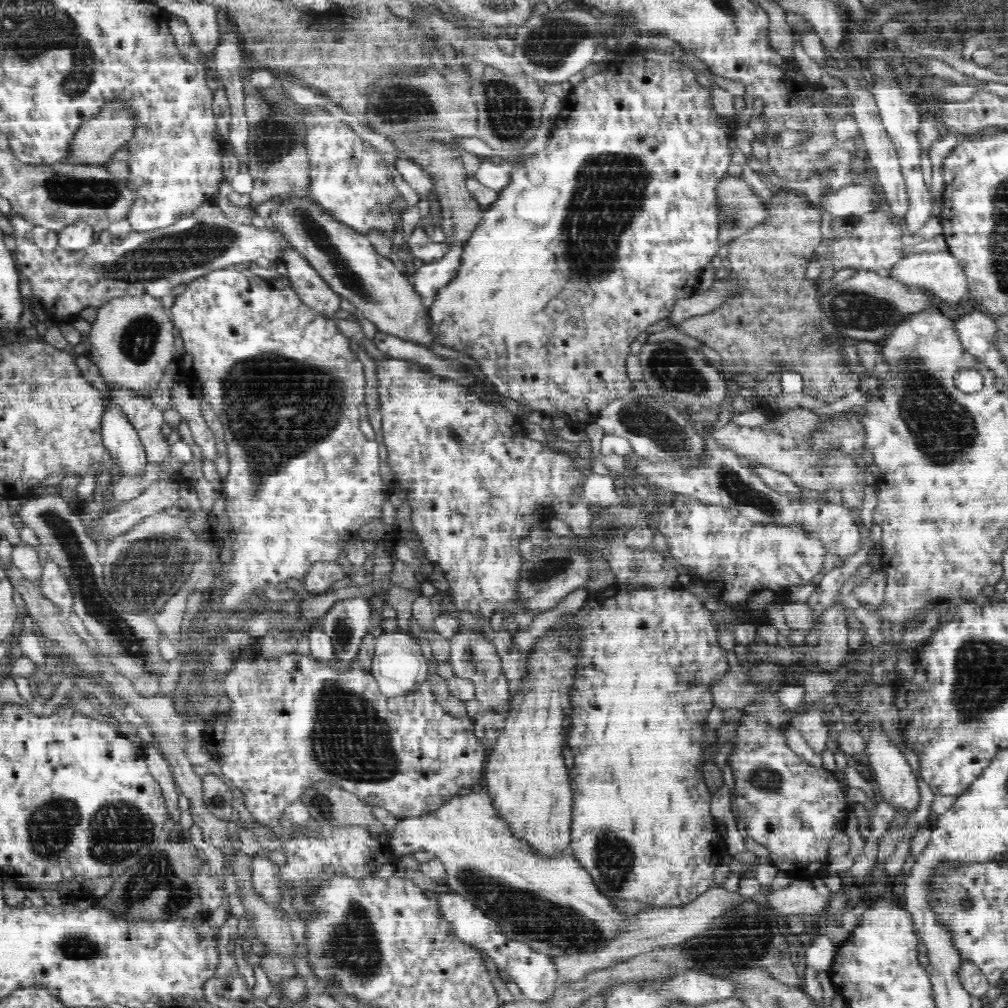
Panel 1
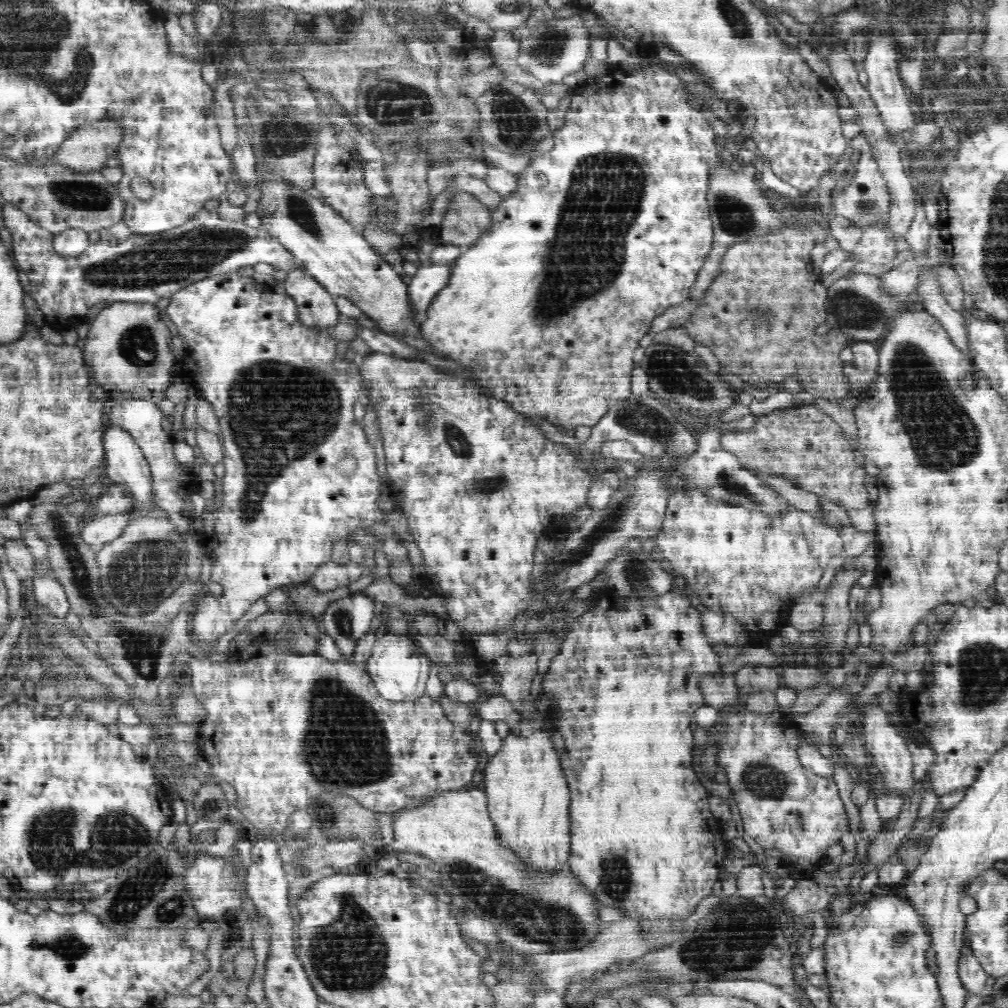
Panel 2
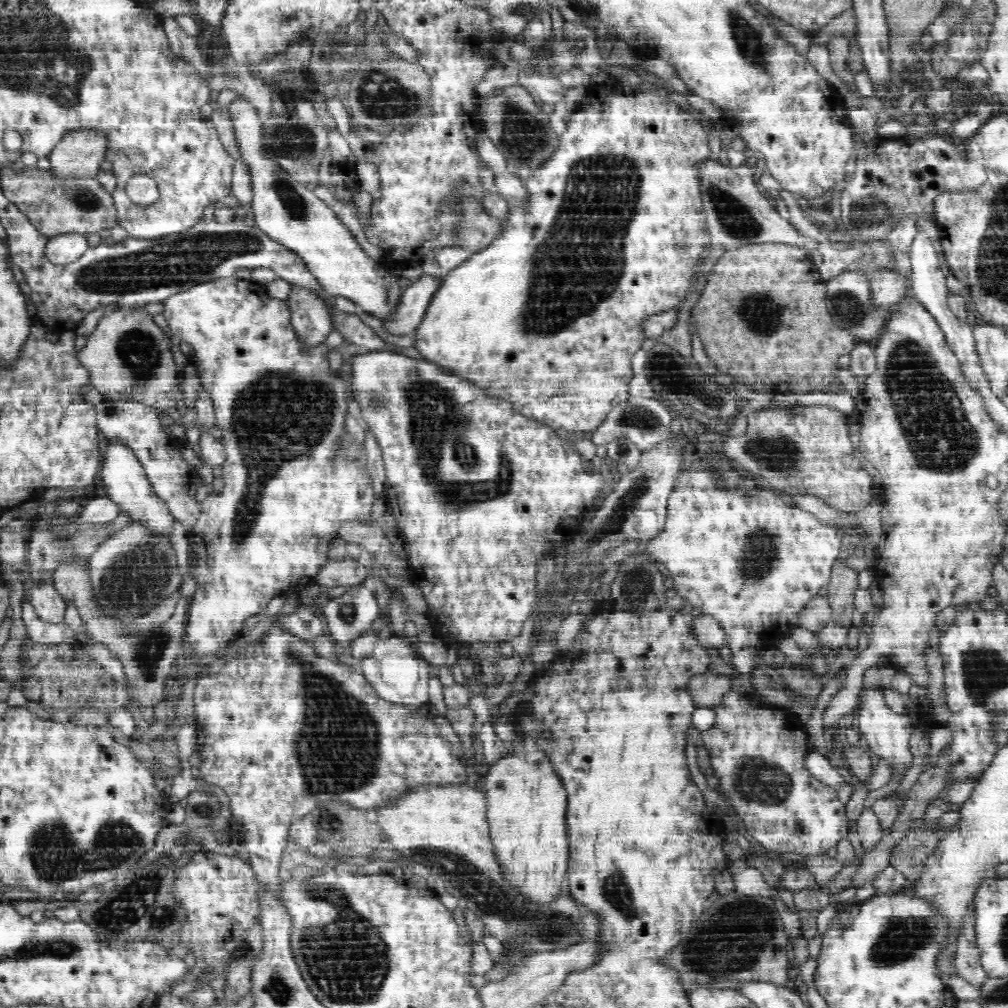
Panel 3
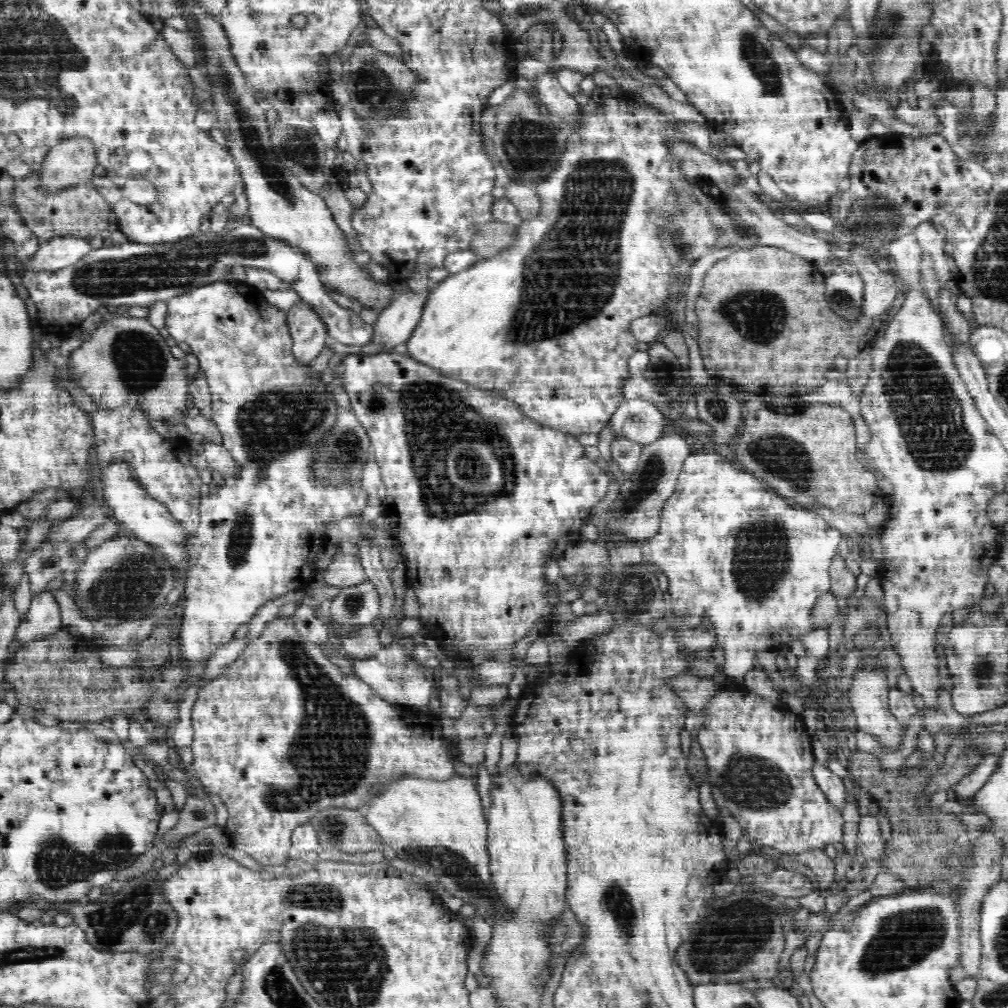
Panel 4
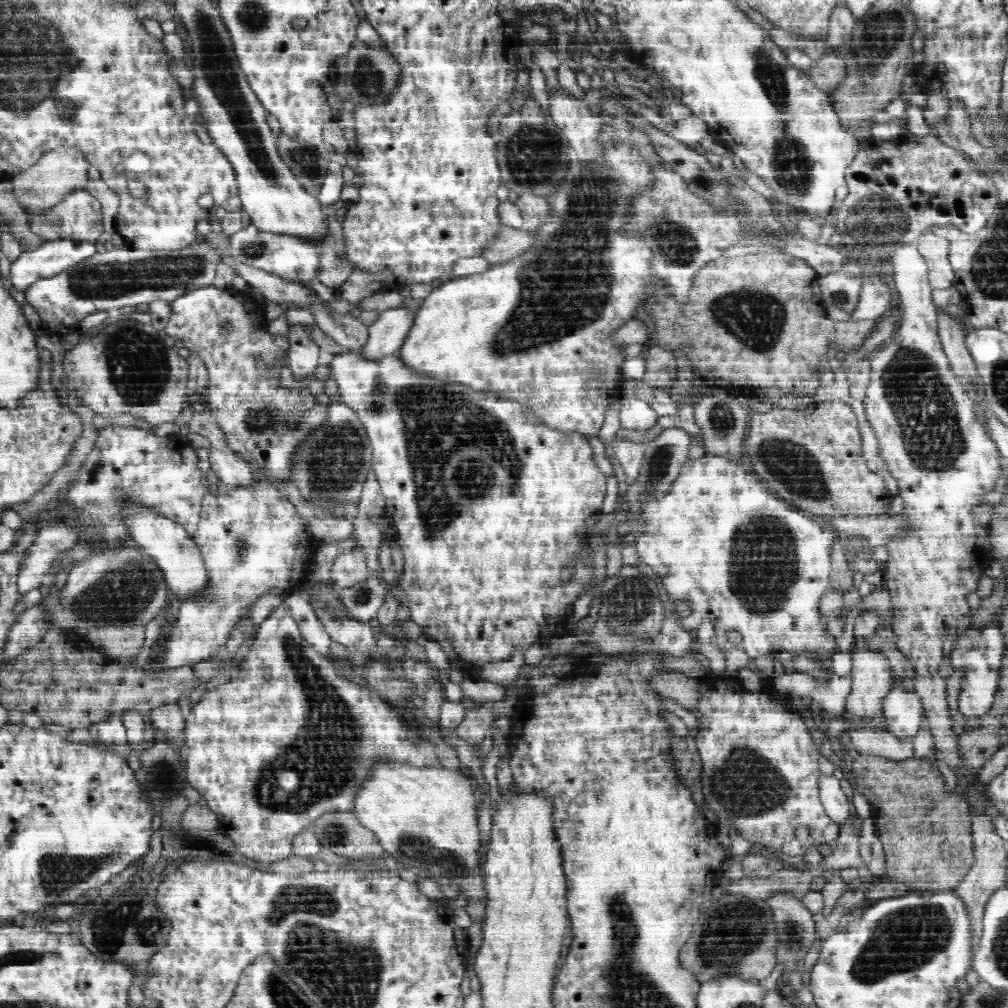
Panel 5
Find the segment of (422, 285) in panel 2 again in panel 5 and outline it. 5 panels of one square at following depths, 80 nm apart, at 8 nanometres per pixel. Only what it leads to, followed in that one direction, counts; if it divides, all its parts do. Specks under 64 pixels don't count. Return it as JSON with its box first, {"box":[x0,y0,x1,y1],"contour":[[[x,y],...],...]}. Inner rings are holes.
{"box":[358,304,415,360],"contour":[[[404,304],[380,312],[376,322],[368,327],[368,341],[358,350],[362,358],[378,360],[382,356],[397,353],[414,324],[415,314]]]}

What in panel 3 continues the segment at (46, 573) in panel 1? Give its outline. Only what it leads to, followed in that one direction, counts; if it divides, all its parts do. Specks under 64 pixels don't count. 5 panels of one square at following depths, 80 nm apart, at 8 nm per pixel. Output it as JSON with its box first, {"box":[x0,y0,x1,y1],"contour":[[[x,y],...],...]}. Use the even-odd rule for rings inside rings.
{"box":[30,585,67,626],"contour":[[[34,585],[30,590],[30,600],[38,618],[51,626],[63,622],[67,601],[58,594],[54,585]]]}

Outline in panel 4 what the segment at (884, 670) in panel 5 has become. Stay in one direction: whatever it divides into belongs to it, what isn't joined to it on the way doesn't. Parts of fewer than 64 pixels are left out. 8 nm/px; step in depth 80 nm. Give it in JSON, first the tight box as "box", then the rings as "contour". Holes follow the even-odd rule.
{"box":[847,661,906,750],"contour":[[[876,661],[869,664],[862,672],[856,674],[852,680],[851,687],[847,691],[847,705],[853,710],[852,724],[854,729],[866,732],[874,737],[887,748],[887,750],[896,750],[900,742],[904,740],[906,732],[904,721],[897,720],[897,717],[889,711],[888,695],[891,690],[888,687],[888,678],[883,668],[876,668]]]}

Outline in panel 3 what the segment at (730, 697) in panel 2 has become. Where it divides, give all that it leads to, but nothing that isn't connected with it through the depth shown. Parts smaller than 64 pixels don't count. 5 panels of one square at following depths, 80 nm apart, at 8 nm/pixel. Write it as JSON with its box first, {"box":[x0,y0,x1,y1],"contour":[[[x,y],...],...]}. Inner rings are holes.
{"box":[689,673,732,707],"contour":[[[702,673],[702,676],[693,676],[689,682],[689,692],[692,692],[693,703],[696,707],[712,707],[717,705],[721,698],[731,691],[732,679],[713,673]]]}

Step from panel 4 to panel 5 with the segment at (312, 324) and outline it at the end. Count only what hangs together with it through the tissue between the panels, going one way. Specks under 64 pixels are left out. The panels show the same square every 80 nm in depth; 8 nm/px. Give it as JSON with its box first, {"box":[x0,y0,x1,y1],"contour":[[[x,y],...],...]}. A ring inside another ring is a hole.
{"box":[287,326,320,380],"contour":[[[290,326],[290,352],[287,352],[292,376],[295,380],[306,380],[318,367],[320,349],[308,334],[310,326]]]}

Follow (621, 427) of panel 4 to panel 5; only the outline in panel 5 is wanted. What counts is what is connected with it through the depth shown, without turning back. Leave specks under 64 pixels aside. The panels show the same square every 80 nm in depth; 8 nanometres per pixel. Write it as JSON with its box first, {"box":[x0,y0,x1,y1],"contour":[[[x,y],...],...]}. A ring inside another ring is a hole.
{"box":[619,399,659,430],"contour":[[[622,399],[619,420],[622,428],[650,430],[659,418],[652,406],[643,399]]]}

